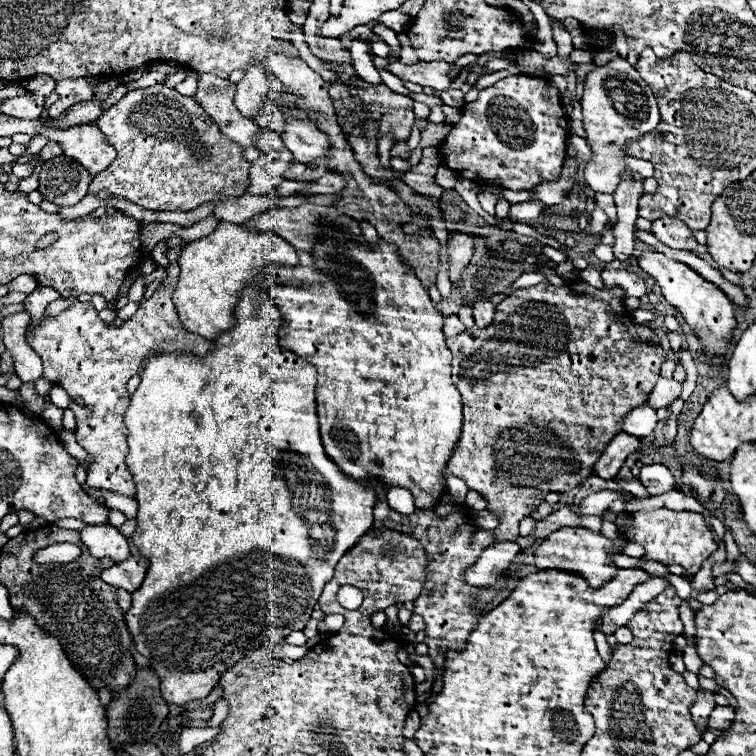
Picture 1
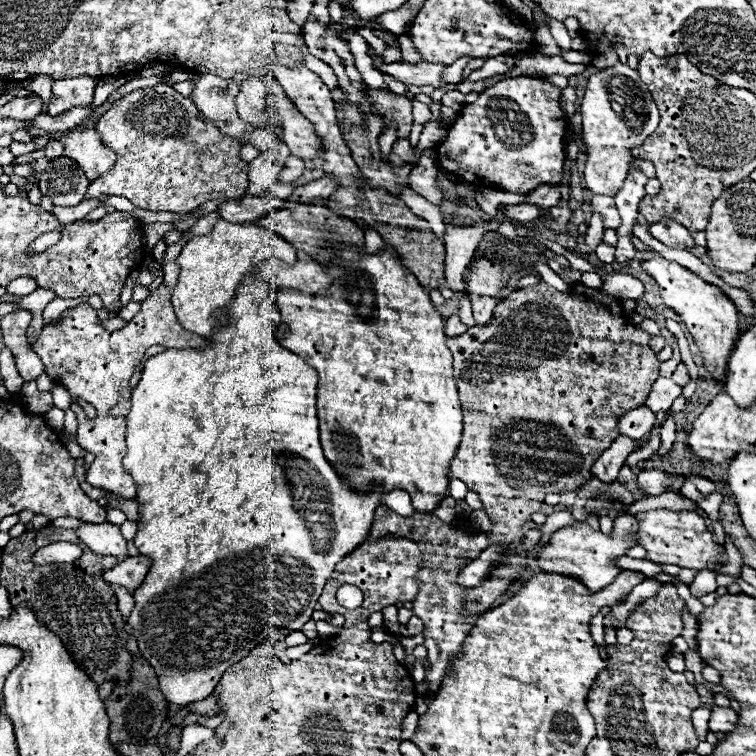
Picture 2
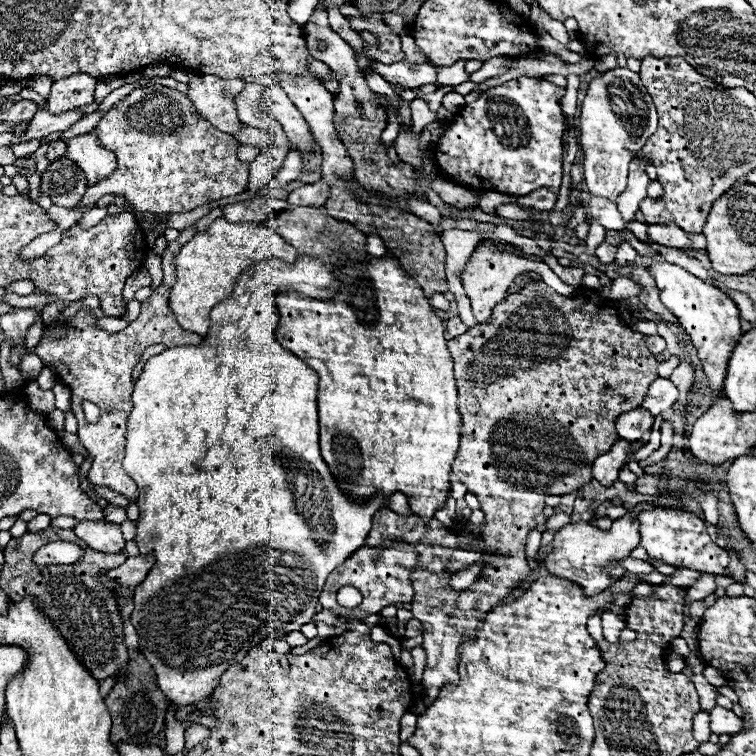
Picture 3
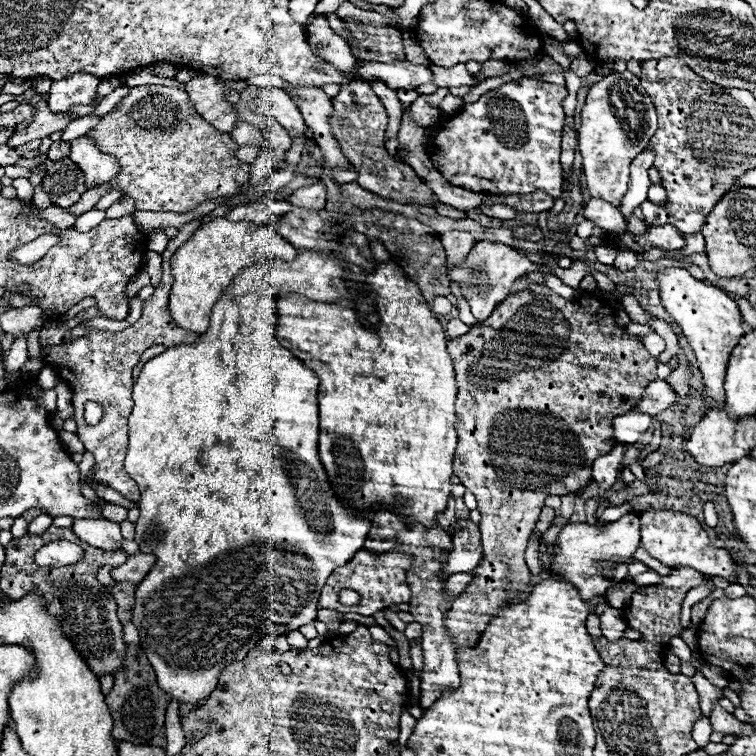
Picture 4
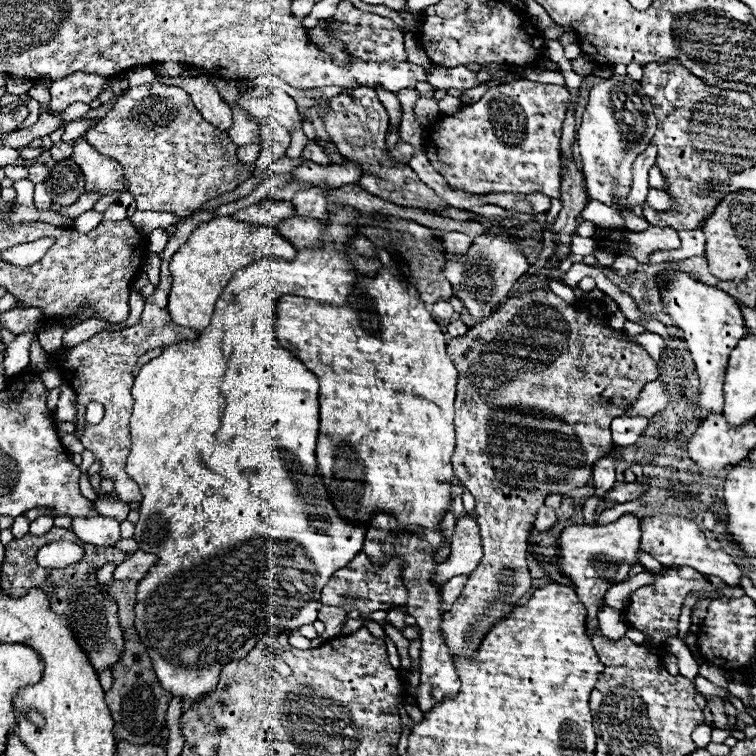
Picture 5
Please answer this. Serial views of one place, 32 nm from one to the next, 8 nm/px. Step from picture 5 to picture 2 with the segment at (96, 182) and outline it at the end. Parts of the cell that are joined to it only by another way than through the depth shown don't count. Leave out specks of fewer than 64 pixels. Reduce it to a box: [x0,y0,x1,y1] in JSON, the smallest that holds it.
[54,128,116,182]

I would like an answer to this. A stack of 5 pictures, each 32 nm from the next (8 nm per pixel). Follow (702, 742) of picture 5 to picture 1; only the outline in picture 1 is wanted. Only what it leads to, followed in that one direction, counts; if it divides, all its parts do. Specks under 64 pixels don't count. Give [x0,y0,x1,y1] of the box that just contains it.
[692,690,716,734]

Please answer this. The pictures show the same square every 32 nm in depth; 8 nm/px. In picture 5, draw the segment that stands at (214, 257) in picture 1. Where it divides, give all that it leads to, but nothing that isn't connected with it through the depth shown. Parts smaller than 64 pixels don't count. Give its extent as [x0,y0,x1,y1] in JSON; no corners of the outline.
[168,216,296,332]

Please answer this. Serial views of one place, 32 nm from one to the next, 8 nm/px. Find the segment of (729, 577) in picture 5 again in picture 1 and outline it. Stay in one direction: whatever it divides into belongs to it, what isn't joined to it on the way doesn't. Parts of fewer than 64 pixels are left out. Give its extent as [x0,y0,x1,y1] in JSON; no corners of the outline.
[628,508,718,570]

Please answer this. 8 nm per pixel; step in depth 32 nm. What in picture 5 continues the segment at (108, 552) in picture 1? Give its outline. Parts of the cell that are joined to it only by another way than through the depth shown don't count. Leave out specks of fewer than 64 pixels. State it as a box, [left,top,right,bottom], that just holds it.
[72,516,120,546]

